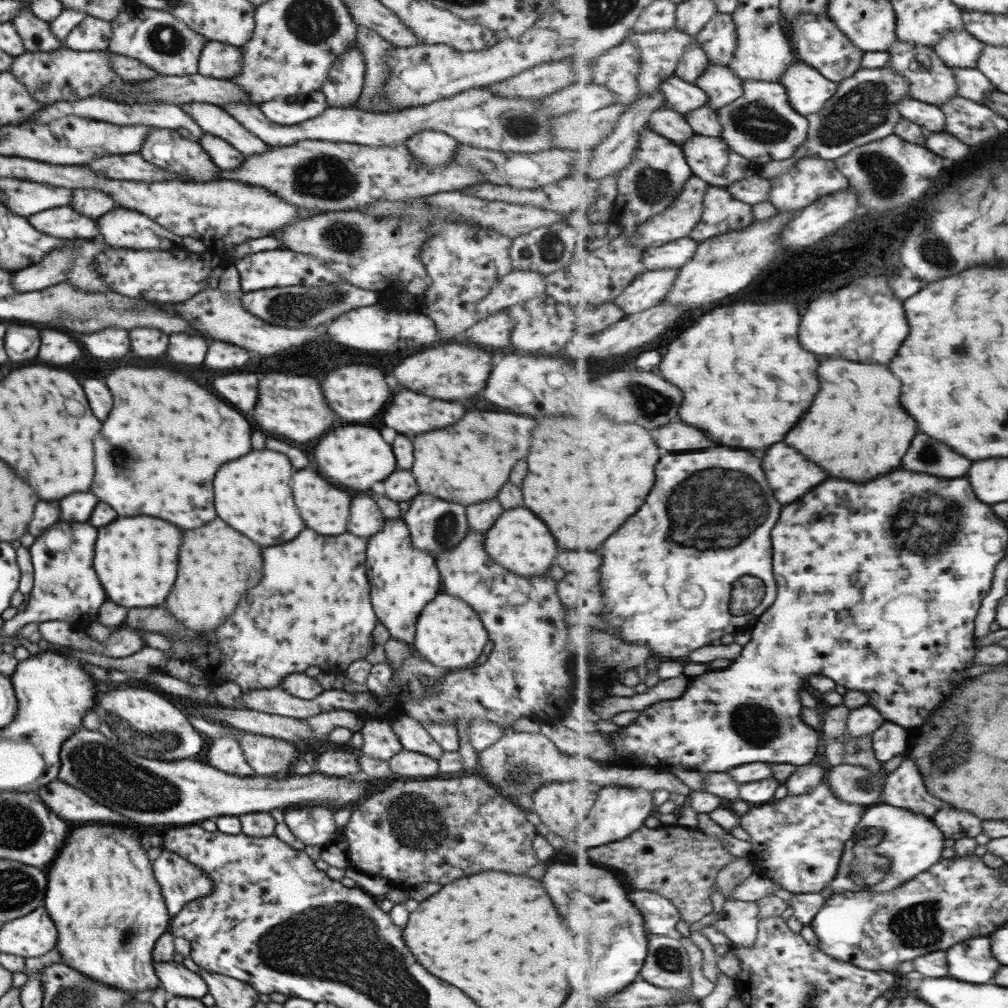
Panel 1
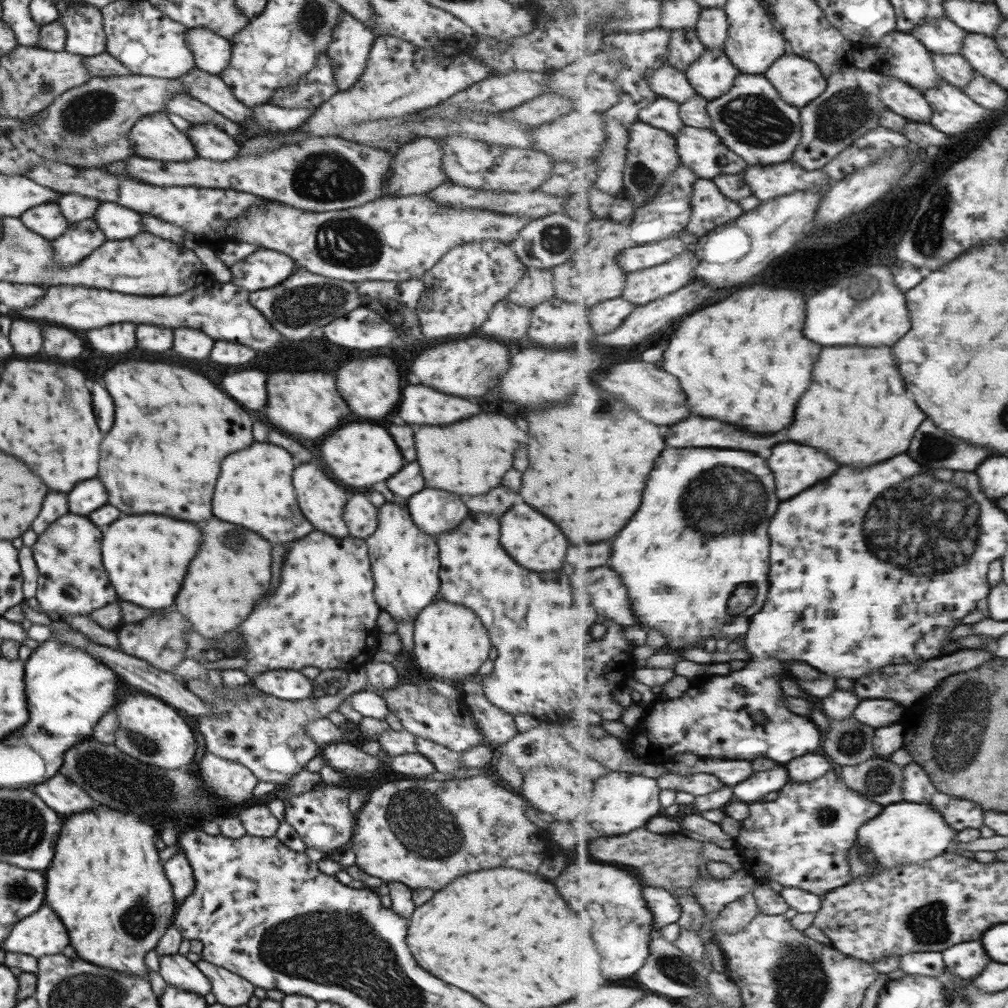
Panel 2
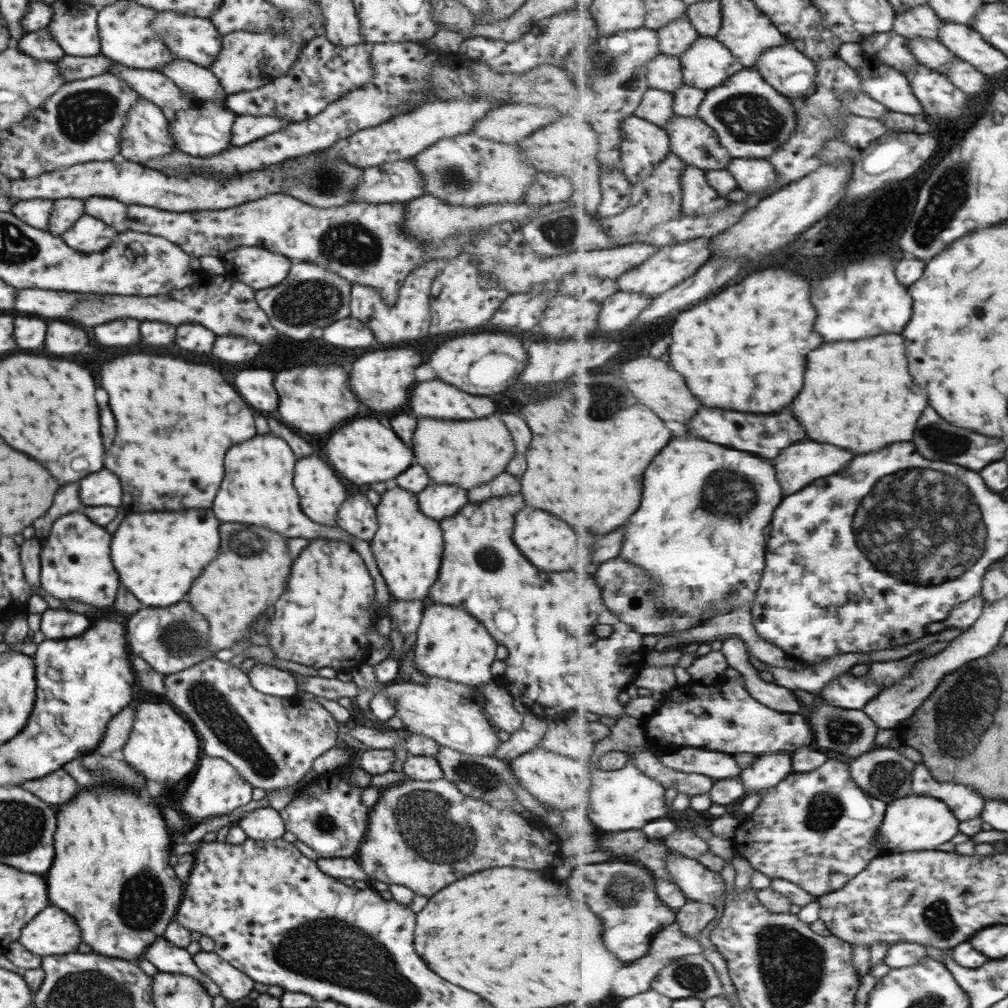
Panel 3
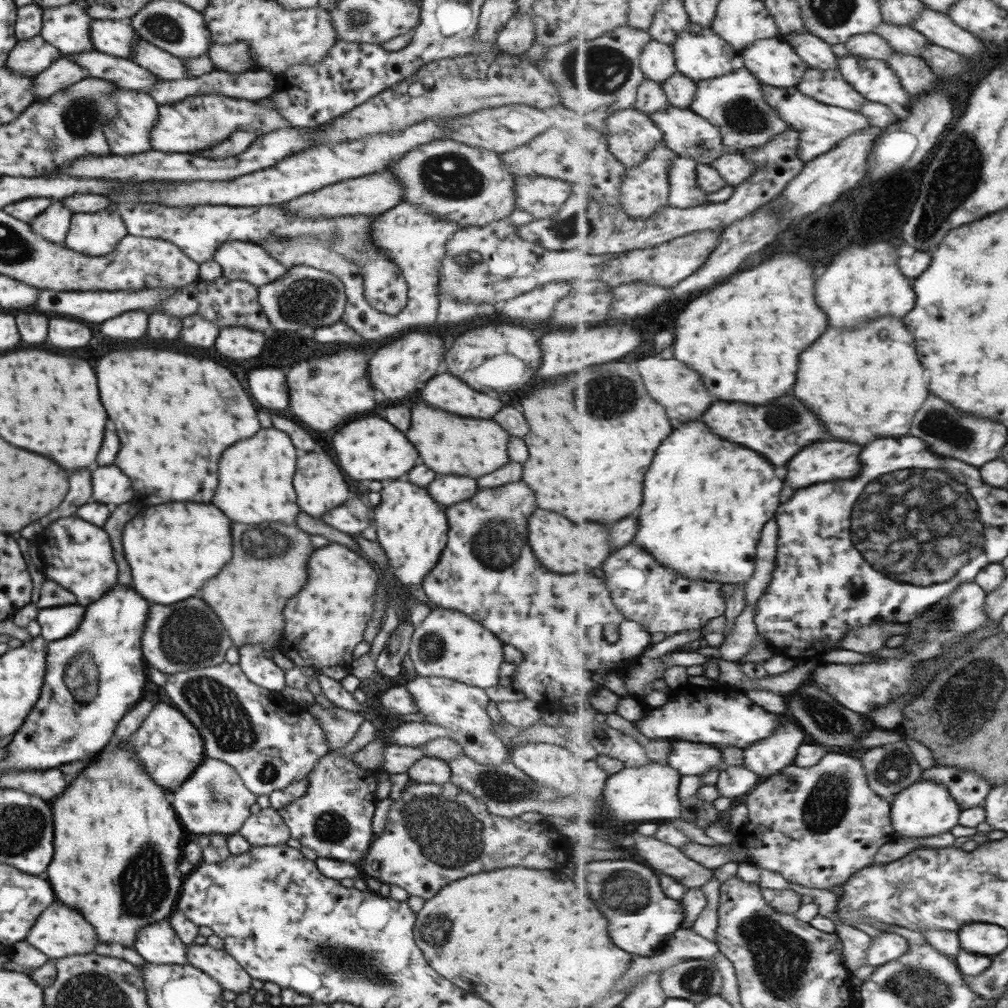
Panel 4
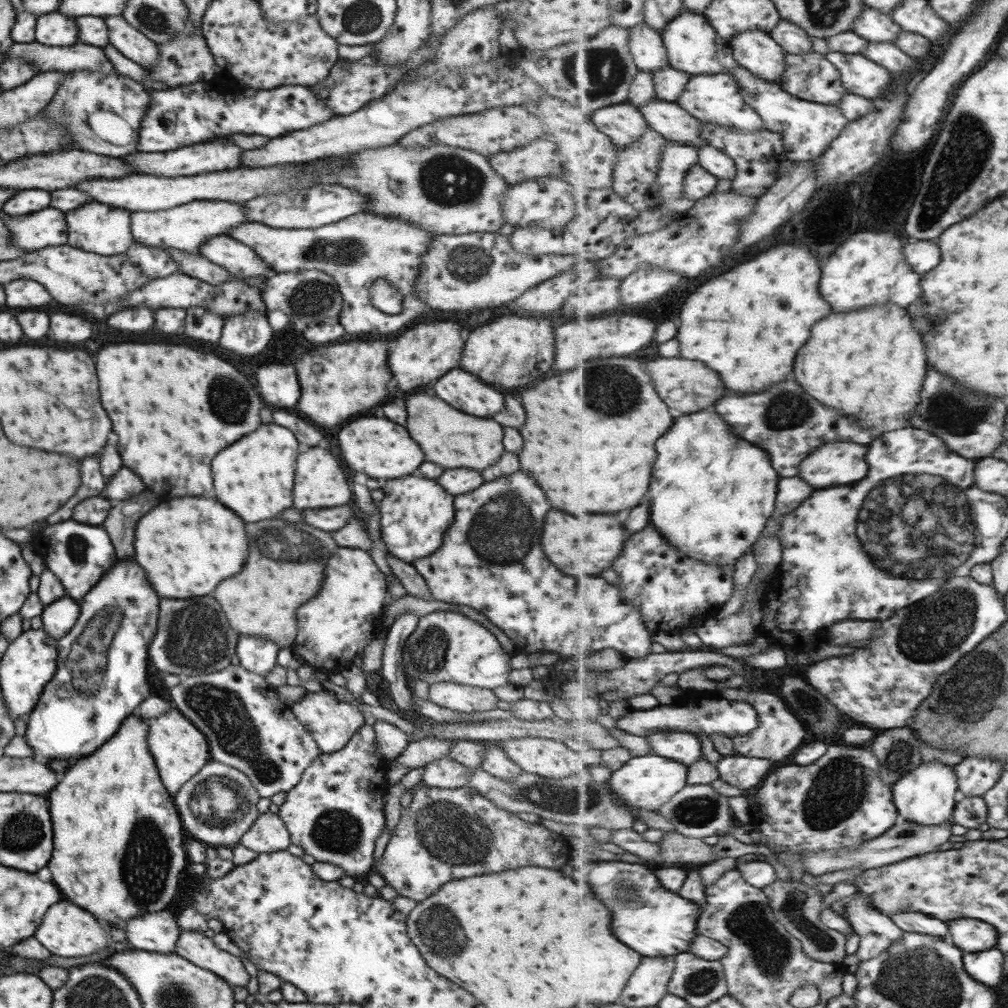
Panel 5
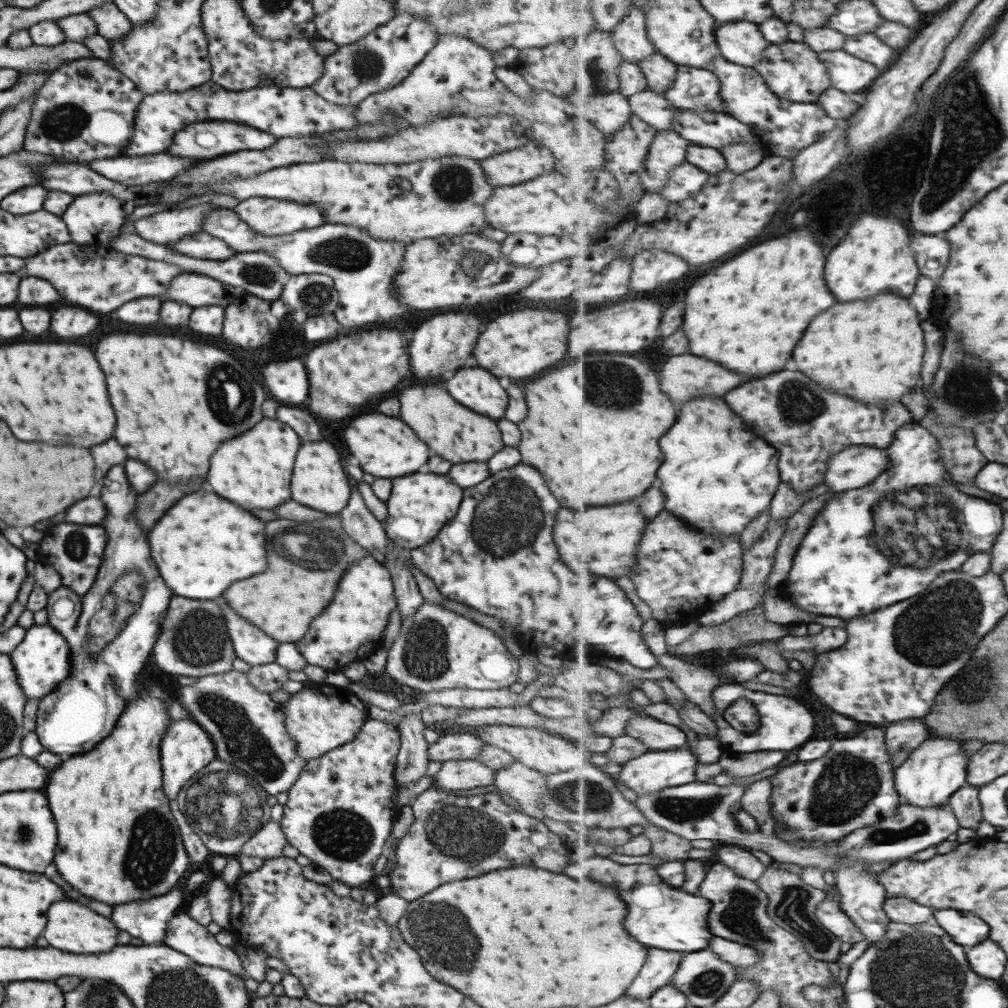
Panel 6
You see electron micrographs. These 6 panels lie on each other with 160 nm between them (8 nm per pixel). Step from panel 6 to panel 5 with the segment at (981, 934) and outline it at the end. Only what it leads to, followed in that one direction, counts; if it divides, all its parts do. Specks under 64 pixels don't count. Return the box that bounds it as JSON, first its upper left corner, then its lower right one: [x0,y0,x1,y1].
[946,918,998,952]

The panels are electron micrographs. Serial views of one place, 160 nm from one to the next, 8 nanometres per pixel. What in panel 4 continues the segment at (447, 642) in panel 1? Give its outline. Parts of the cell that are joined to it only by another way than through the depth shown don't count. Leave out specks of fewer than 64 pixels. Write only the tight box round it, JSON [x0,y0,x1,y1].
[406,609,503,689]

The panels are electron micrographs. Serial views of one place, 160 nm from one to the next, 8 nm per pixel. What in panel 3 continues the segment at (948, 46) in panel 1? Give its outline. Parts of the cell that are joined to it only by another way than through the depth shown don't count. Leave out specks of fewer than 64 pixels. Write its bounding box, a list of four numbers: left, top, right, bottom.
[893,3,943,43]

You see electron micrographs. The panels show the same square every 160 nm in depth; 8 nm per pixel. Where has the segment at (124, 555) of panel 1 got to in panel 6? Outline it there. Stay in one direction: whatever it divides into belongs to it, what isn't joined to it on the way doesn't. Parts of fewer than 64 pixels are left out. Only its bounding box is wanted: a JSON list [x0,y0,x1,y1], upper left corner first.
[149,492,265,600]

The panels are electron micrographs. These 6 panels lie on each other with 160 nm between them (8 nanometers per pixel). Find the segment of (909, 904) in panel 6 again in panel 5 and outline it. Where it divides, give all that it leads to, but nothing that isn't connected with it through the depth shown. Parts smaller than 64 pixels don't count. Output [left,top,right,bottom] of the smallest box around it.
[891,911,953,942]

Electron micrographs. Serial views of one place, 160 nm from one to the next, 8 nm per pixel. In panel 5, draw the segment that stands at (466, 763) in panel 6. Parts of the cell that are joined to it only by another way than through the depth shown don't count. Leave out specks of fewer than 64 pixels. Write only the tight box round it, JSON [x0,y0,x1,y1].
[419,756,470,788]

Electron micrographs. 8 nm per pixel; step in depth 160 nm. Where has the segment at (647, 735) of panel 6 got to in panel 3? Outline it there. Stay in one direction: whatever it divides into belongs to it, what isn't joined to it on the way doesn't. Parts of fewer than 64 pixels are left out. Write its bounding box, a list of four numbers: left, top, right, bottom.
[660,747,741,778]

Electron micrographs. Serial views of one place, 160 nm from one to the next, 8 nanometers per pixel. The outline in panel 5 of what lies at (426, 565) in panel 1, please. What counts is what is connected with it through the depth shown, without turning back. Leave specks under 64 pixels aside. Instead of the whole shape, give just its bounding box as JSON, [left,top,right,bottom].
[376,476,453,565]

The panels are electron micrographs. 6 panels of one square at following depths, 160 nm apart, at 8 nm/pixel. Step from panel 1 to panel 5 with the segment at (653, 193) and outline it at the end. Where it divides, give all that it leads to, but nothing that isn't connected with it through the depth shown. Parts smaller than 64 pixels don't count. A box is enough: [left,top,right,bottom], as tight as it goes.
[585,102,651,150]

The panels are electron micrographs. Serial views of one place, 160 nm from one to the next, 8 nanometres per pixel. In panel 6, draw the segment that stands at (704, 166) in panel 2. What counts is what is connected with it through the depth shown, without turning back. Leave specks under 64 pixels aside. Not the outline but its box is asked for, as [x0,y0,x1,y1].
[628,90,676,131]

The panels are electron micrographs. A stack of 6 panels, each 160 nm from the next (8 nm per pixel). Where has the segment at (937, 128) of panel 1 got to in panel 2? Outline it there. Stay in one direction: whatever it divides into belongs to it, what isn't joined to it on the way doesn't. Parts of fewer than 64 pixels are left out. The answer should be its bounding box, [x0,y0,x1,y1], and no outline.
[883,74,933,122]

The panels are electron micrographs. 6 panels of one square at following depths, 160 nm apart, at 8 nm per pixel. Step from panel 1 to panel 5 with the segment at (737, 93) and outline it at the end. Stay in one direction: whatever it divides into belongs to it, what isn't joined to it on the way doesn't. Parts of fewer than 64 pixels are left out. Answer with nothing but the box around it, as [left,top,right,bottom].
[661,7,737,75]

